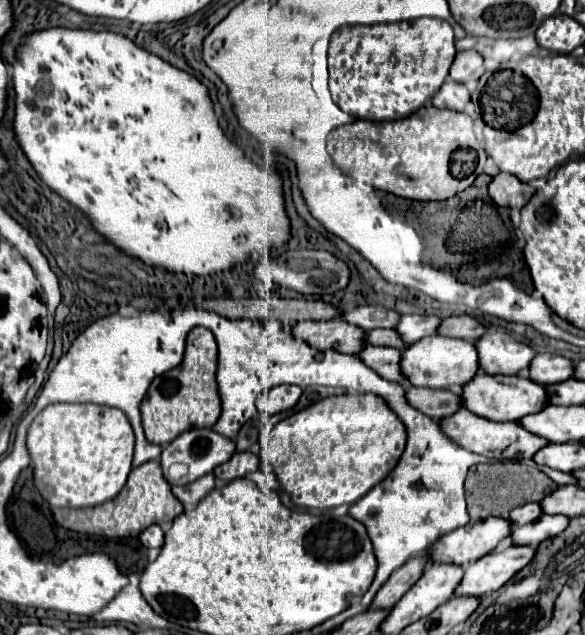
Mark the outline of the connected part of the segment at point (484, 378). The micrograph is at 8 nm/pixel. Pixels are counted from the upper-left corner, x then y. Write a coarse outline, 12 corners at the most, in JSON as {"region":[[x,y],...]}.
{"region":[[475,374],[463,408],[515,422],[549,404],[527,376]]}

